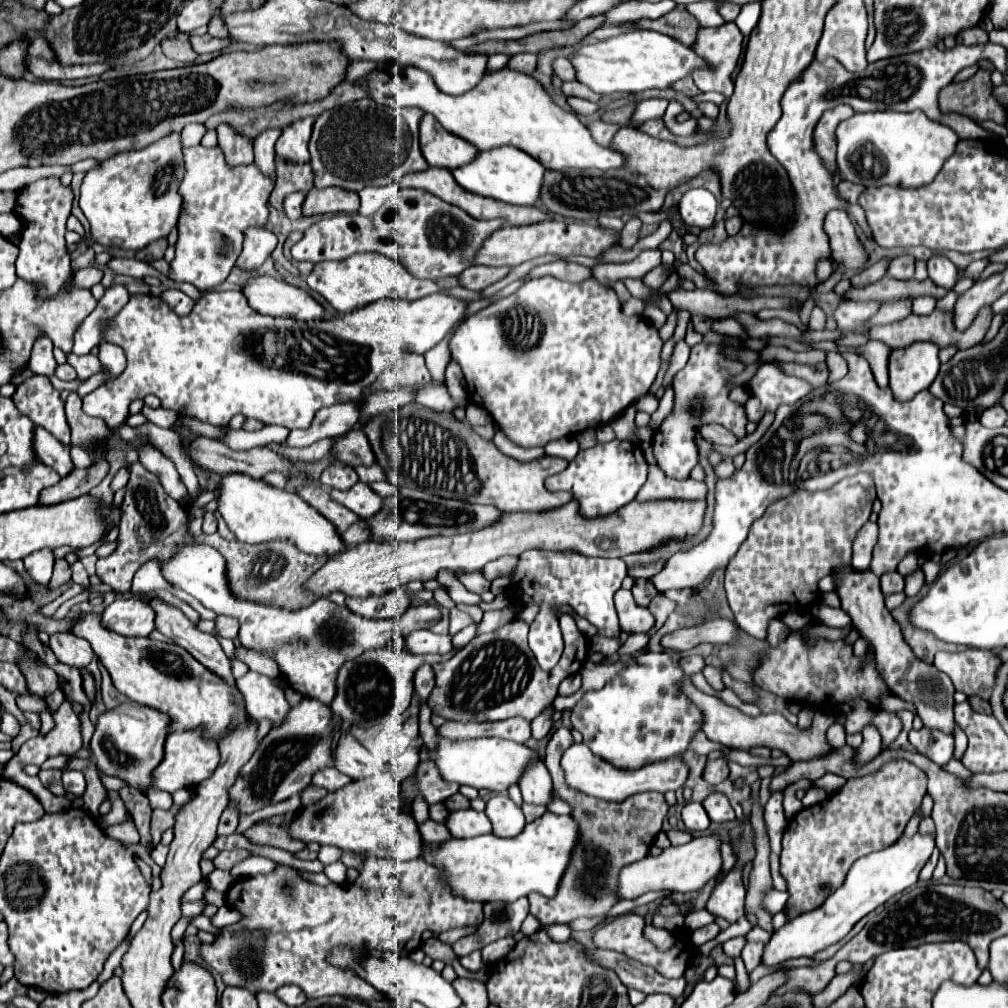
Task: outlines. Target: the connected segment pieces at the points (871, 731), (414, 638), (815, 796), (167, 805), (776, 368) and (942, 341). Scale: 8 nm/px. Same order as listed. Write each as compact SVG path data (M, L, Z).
M868 724L862 730L862 736L864 736L864 742L856 750L856 760L860 764L866 764L866 762L870 762L880 752L880 748L882 748L882 736L880 736L878 728L874 728L874 724Z
M418 630L406 636L406 648L412 654L448 654L452 650L452 642L450 642L450 636Z
M810 788L810 790L806 792L806 796L802 798L802 804L804 804L804 806L812 806L812 804L822 802L826 796L828 796L828 794L826 794L824 790L820 790L820 788Z
M158 792L158 798L150 798L150 806L152 806L152 808L170 810L170 808L174 806L174 802L172 802L172 794L168 794L168 792Z
M768 362L756 370L748 382L748 390L768 412L776 412L782 404L796 404L800 398L810 394L814 386L804 378L786 374L780 362Z
M936 308L932 314L928 316L916 316L916 314L910 314L906 316L904 320L898 320L898 322L892 322L892 324L886 324L886 326L874 326L872 332L868 334L872 340L880 340L884 344L888 344L890 348L904 348L912 342L934 342L938 344L940 348L946 348L946 346L956 346L958 350L964 350L964 348L972 348L976 346L978 342L982 342L982 338L986 336L988 328L990 328L990 322L992 322L992 308L980 308L976 320L970 324L968 330L958 330L954 326L954 320L952 320L952 310L940 310Z

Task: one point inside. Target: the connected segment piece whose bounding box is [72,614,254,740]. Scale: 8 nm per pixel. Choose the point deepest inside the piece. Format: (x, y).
(163, 676)

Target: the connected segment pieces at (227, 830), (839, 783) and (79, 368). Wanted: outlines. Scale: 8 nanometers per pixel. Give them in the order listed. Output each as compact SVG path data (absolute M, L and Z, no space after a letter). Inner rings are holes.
M235 803L229 805L222 813L217 834L227 836L235 832L238 825L238 811Z
M827 773L822 778L813 781L815 786L824 788L829 795L836 793L845 783L845 778L833 773Z
M74 352L68 354L68 364L76 370L80 380L88 380L90 376L104 372L104 366L100 364L100 360L94 354L86 354L86 356L76 356Z

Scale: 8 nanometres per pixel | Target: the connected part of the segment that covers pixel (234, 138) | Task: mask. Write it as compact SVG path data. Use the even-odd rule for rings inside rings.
M220 124L216 132L218 132L218 146L224 150L228 164L234 164L234 166L250 164L254 160L252 140L248 140L246 136L240 136L236 128L228 128L228 124Z

